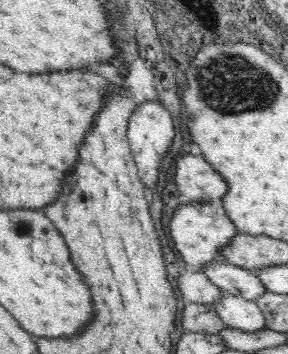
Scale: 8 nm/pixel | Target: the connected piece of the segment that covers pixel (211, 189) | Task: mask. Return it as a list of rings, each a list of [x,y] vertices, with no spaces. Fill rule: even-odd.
[[[181,156],[175,164],[175,184],[183,199],[190,202],[220,201],[227,194],[227,184],[203,156]]]

